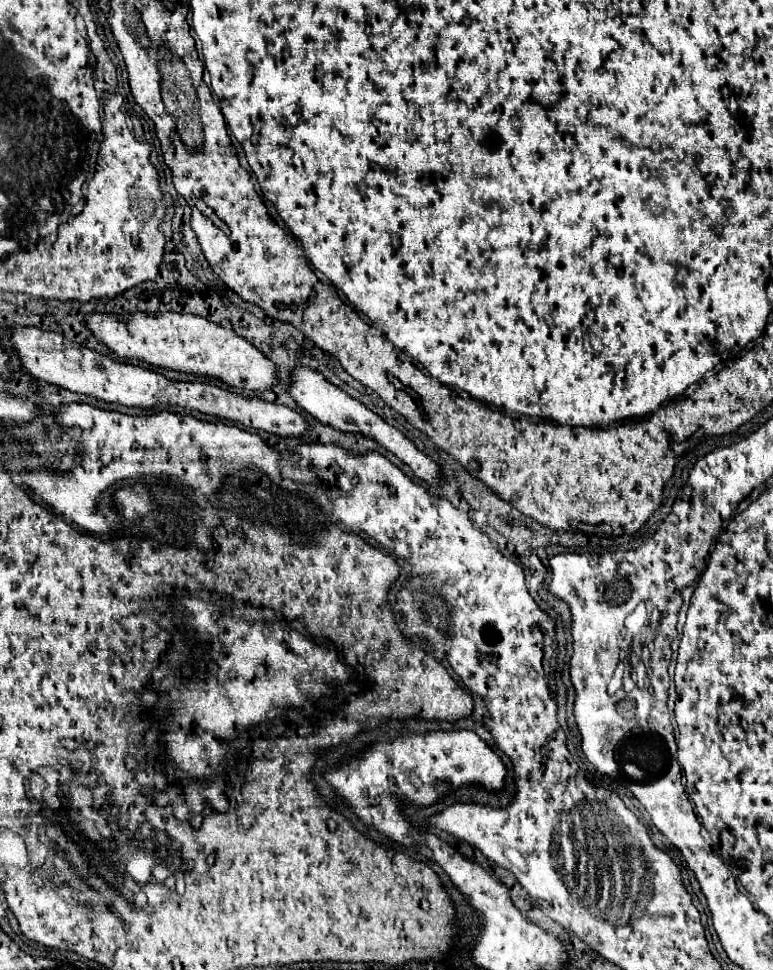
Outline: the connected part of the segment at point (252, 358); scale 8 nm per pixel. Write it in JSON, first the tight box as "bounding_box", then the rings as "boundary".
{"bounding_box":[87,312,277,392],"boundary":[[[135,312],[127,320],[115,314],[91,314],[87,318],[87,328],[115,354],[145,360],[151,366],[211,376],[237,390],[251,392],[271,390],[277,382],[275,364],[259,348],[237,336],[231,328],[213,324],[195,314],[165,312],[159,316],[147,316],[143,312]]]}

